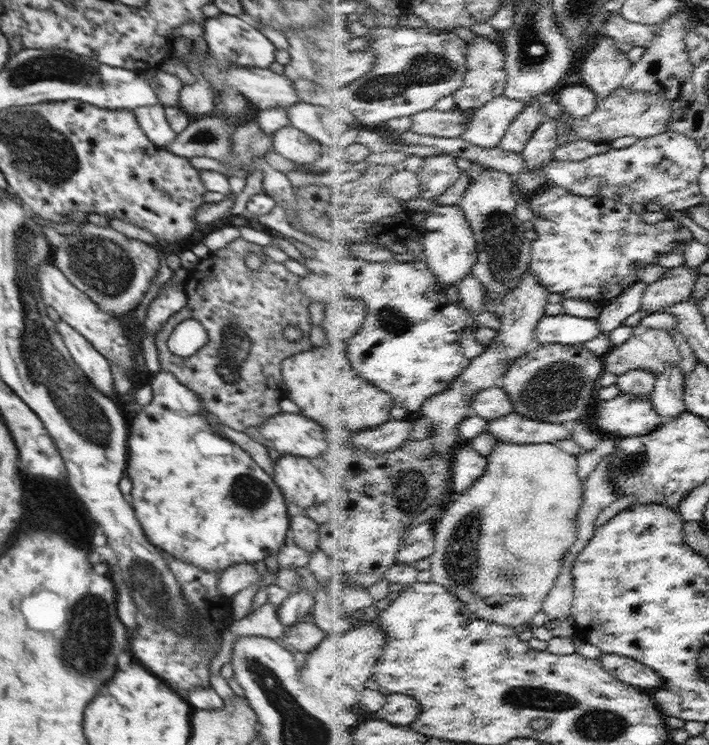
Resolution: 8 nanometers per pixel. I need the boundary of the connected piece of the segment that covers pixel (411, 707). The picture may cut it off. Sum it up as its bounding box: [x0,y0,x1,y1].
[380,693,424,727]

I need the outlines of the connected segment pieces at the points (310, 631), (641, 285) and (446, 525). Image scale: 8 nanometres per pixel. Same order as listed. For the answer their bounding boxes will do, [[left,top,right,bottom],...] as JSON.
[[277,620,327,654],[598,282,649,333],[430,441,586,627]]

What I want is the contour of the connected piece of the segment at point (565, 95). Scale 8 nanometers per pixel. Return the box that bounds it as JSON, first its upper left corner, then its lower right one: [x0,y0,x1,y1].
[558,81,599,120]

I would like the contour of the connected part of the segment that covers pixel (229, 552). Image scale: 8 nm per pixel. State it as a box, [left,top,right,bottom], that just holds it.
[126,370,290,572]

